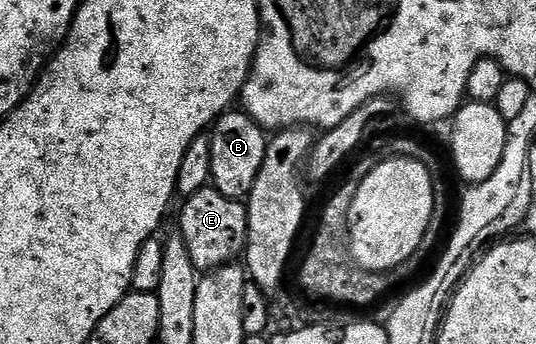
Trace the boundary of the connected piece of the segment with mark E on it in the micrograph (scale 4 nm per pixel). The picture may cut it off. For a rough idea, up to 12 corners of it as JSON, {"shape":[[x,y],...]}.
{"shape":[[202,187],[186,196],[178,234],[195,270],[244,254],[247,208]]}

